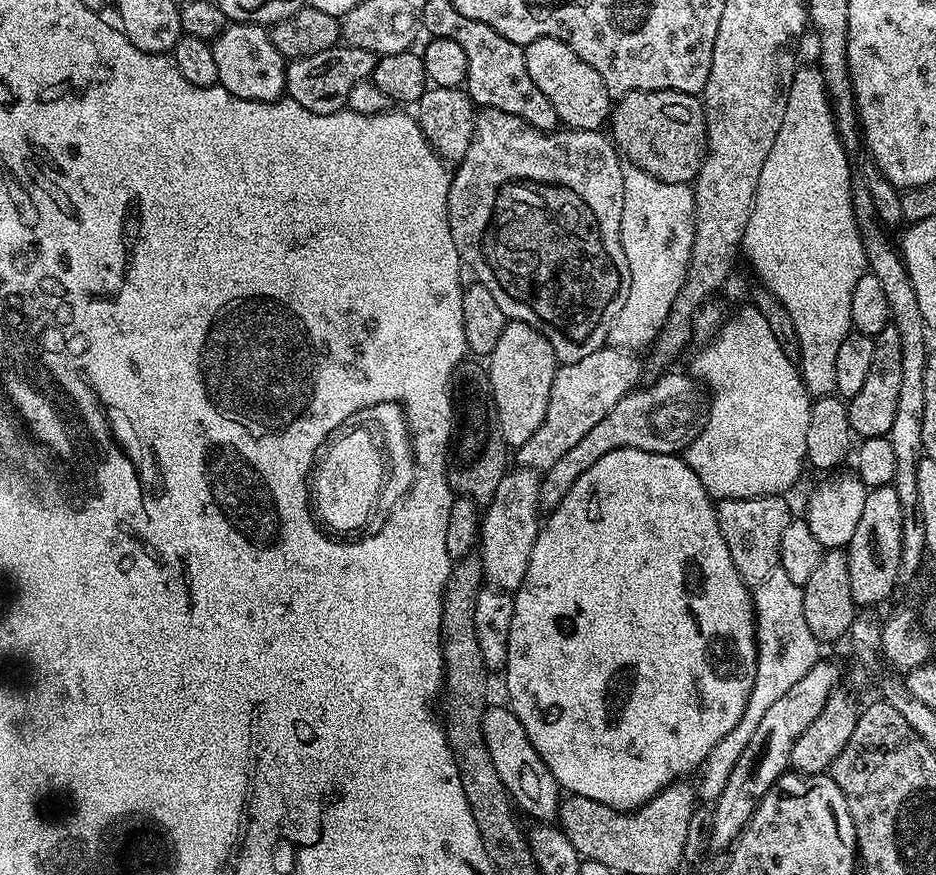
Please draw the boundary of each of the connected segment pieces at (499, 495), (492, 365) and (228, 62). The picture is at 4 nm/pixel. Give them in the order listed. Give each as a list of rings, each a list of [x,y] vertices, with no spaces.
[[[513,467],[504,473],[502,482],[498,482],[498,490],[494,490],[494,498],[483,509],[478,559],[484,567],[485,581],[493,588],[515,593],[522,578],[526,578],[530,550],[534,550],[536,534],[542,523],[541,479],[541,473],[532,468]]]
[[[508,320],[498,337],[498,346],[494,346],[491,356],[487,357],[486,367],[502,438],[508,443],[509,449],[521,448],[526,442],[530,442],[534,430],[538,430],[546,418],[550,386],[558,367],[554,350],[550,342],[546,342],[544,335],[534,330],[534,326]]]
[[[229,23],[217,40],[211,41],[218,84],[243,100],[271,102],[285,95],[286,61],[274,46],[269,29],[262,24]]]

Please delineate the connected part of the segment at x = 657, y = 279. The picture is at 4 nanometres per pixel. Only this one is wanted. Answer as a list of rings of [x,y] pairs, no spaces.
[[[625,163],[623,167],[620,237],[630,266],[630,294],[626,294],[626,303],[610,322],[606,344],[610,348],[640,350],[636,348],[655,345],[674,298],[688,279],[696,233],[696,194],[687,184],[664,184],[633,164]]]

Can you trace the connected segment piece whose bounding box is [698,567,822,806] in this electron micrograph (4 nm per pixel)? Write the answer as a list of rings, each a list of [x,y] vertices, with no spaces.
[[[780,567],[774,570],[762,582],[755,585],[752,592],[752,610],[756,618],[756,673],[754,674],[754,686],[750,690],[750,698],[746,702],[746,710],[742,718],[738,718],[738,726],[710,750],[710,754],[702,765],[704,777],[698,783],[698,796],[705,805],[711,806],[716,799],[726,790],[726,781],[730,779],[730,770],[738,763],[738,757],[754,730],[762,722],[762,717],[770,711],[770,706],[778,702],[794,685],[804,677],[814,666],[816,661],[821,659],[821,641],[814,638],[810,632],[810,625],[806,622],[806,610],[802,610],[802,598],[804,589],[787,576],[786,570]]]

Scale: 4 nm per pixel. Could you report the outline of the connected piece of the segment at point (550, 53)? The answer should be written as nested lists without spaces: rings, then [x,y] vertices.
[[[538,38],[523,45],[523,50],[526,70],[530,70],[534,86],[538,86],[542,94],[546,94],[546,102],[550,102],[557,121],[565,129],[598,132],[609,123],[614,100],[606,90],[606,82],[602,82],[598,70],[582,62],[582,58],[578,58],[578,54],[574,54],[574,50],[566,46],[566,42],[554,38]]]

